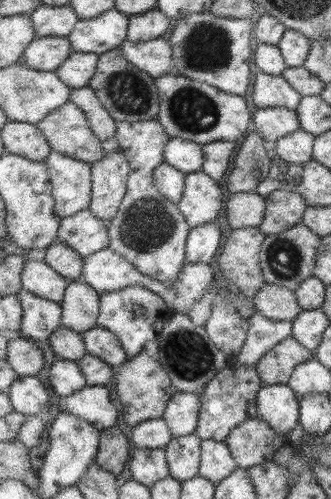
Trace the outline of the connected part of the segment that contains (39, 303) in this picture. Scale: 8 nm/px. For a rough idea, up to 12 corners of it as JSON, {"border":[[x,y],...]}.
{"border":[[25,289],[21,333],[43,342],[62,327],[60,303]]}

